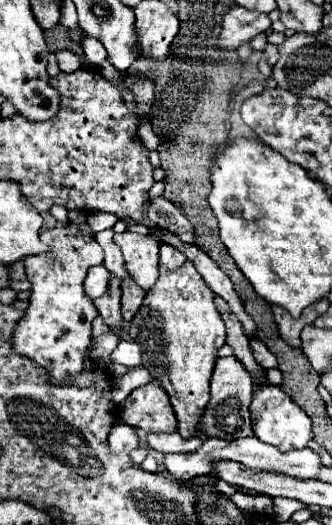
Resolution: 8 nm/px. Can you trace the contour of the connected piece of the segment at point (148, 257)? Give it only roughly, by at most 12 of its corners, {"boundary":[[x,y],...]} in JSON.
{"boundary":[[124,231],[114,235],[126,269],[150,291],[158,279],[160,241]]}

